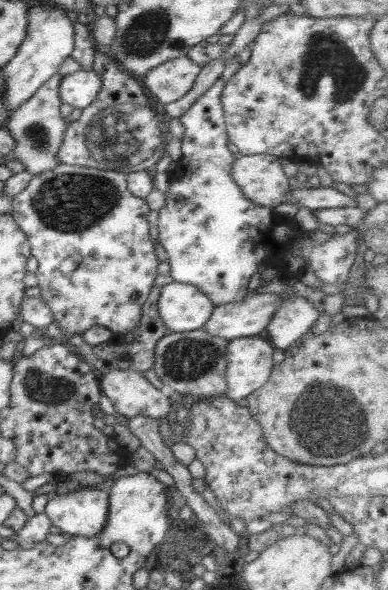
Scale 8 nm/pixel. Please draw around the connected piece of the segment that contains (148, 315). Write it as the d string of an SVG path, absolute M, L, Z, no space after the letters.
M162 277L160 281L156 279L156 285L152 286L147 300L141 305L142 317L140 325L137 325L132 333L115 335L107 342L95 346L88 345L80 334L76 334L69 339L68 344L72 350L89 364L99 376L108 373L113 369L123 370L126 368L132 368L133 370L144 373L153 367L157 341L161 337L167 336L169 333L173 332L164 325L157 306L162 285L166 283L164 279L166 279L166 277Z

